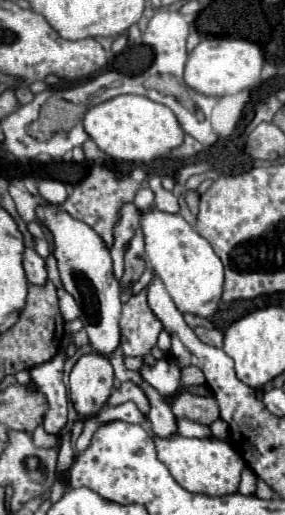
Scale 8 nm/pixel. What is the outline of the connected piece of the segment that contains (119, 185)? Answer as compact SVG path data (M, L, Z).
M87 140L83 144L83 150L85 150L85 158L89 160L95 160L95 166L91 168L89 176L75 186L75 190L71 192L71 196L61 204L61 208L65 212L69 212L73 218L89 224L97 234L103 236L103 240L107 242L107 246L113 244L113 226L115 222L119 220L119 208L125 204L125 202L133 202L133 196L135 192L141 188L141 176L137 176L137 172L133 172L133 176L123 176L119 178L109 162L105 162L105 154L97 148L97 144L93 140Z

